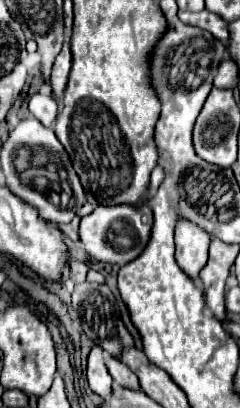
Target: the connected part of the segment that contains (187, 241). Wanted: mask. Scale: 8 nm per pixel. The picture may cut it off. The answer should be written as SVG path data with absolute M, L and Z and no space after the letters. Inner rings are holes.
M188 221L176 225L176 263L180 269L198 283L198 273L208 261L210 235Z

